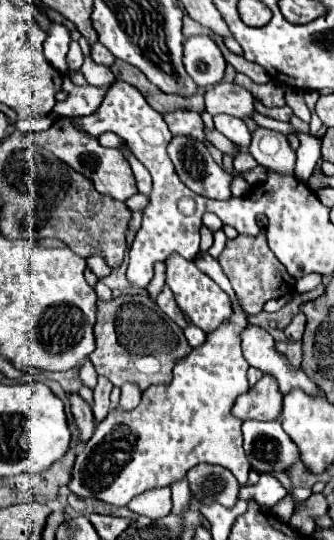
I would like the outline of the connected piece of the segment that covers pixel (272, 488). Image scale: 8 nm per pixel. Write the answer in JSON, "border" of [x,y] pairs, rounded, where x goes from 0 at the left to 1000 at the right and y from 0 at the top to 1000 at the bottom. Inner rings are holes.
{"border":[[[775,876],[775,891],[763,898],[740,898],[740,902],[722,902],[716,909],[713,926],[763,924],[769,931],[793,935],[793,939],[817,939],[835,924],[847,924],[859,917],[853,902],[805,876]]]}

